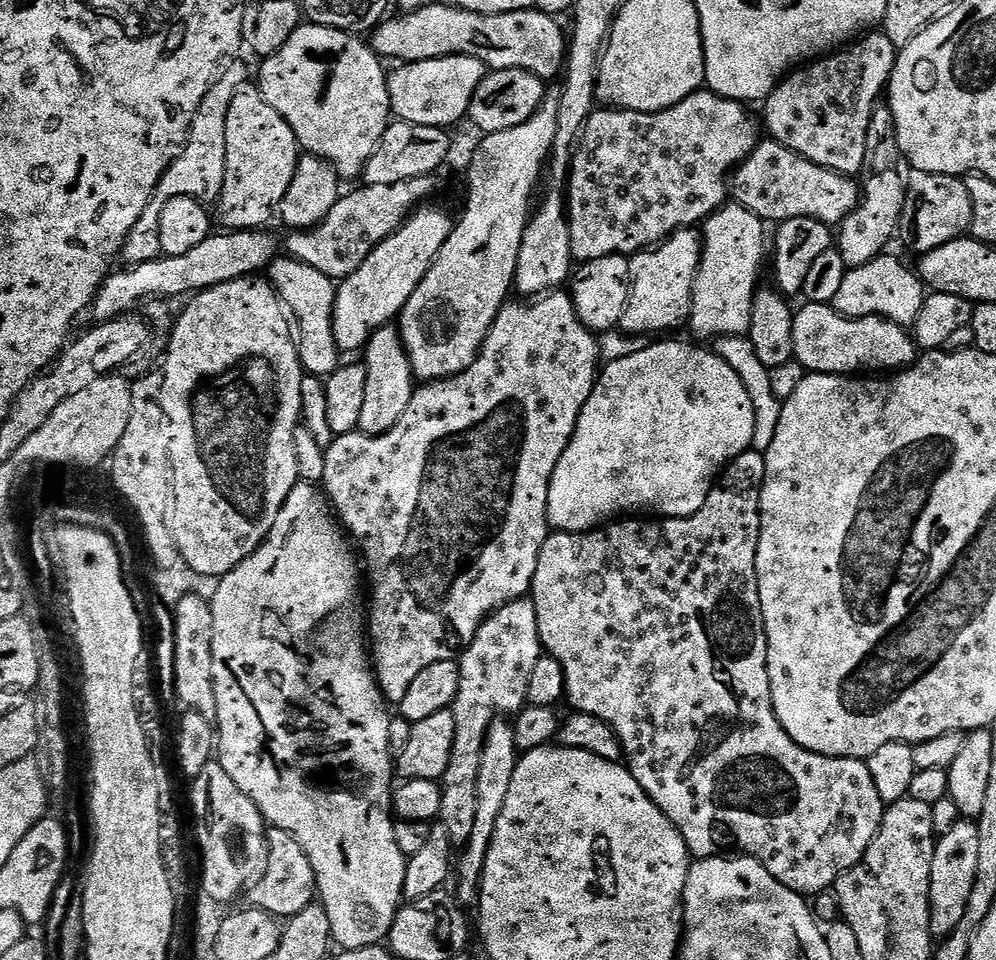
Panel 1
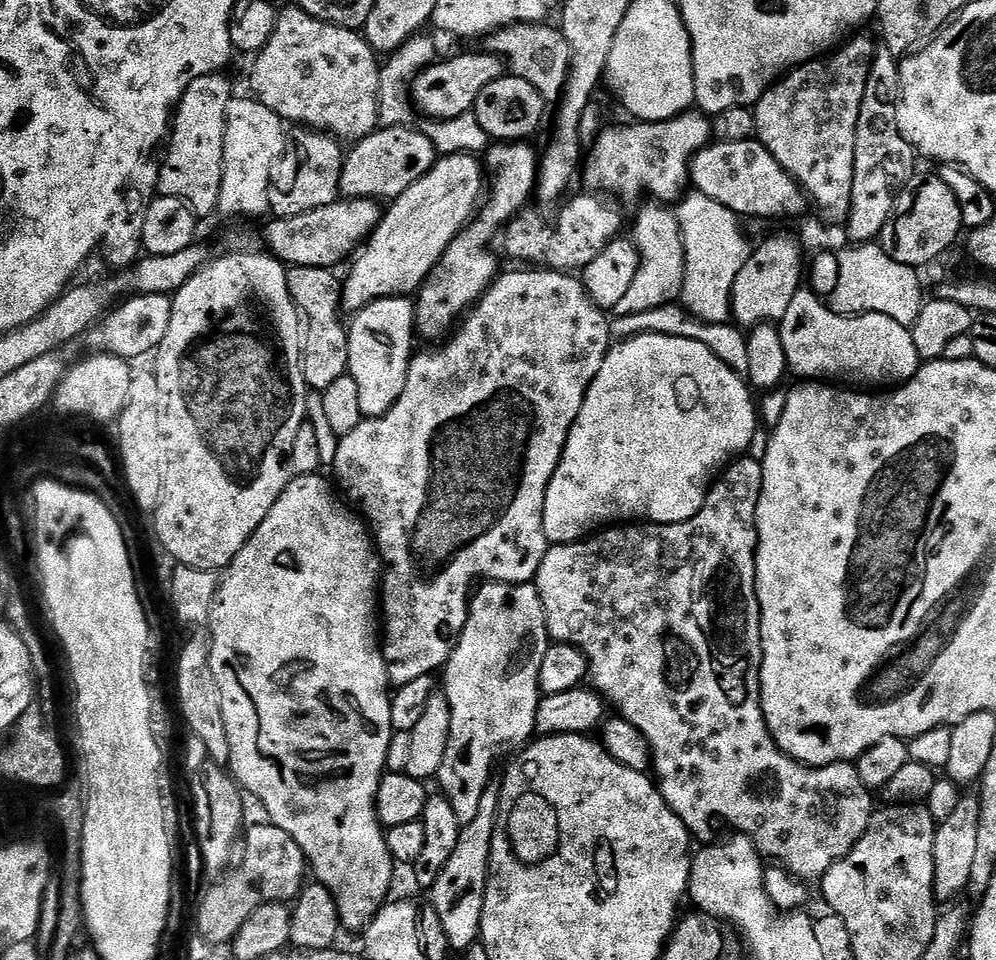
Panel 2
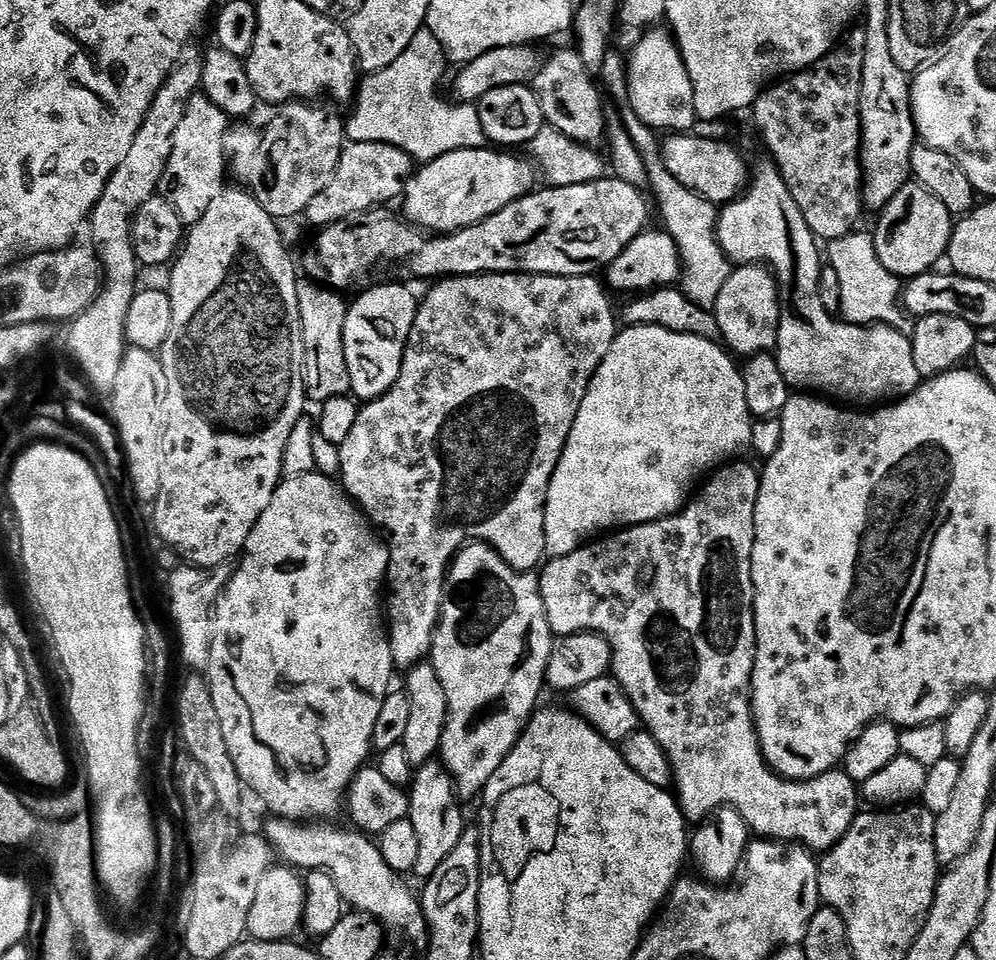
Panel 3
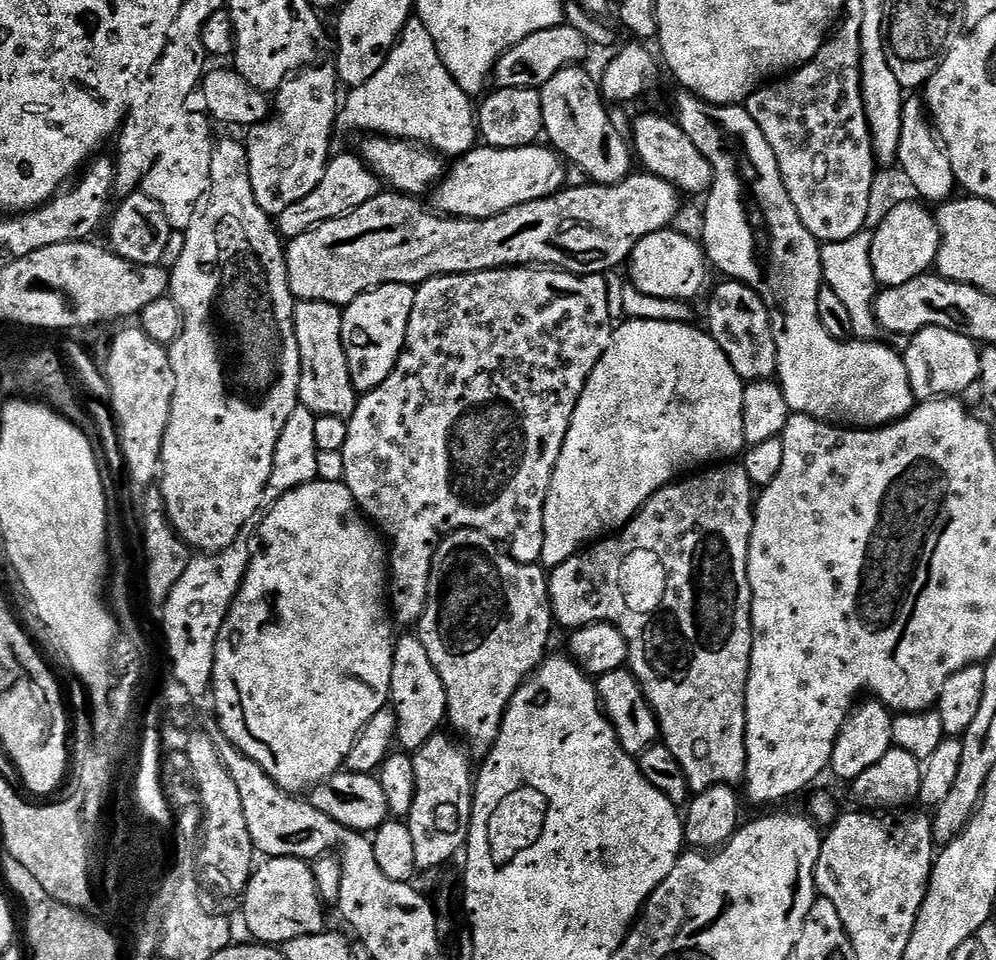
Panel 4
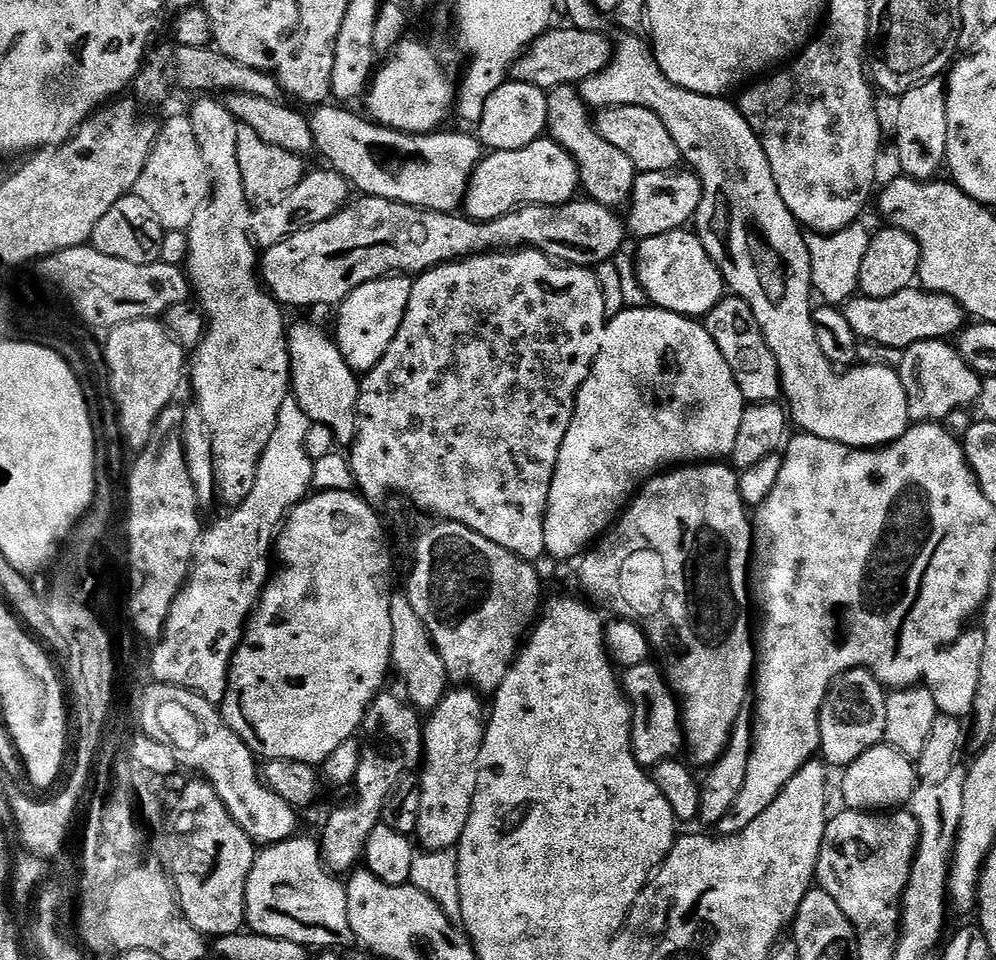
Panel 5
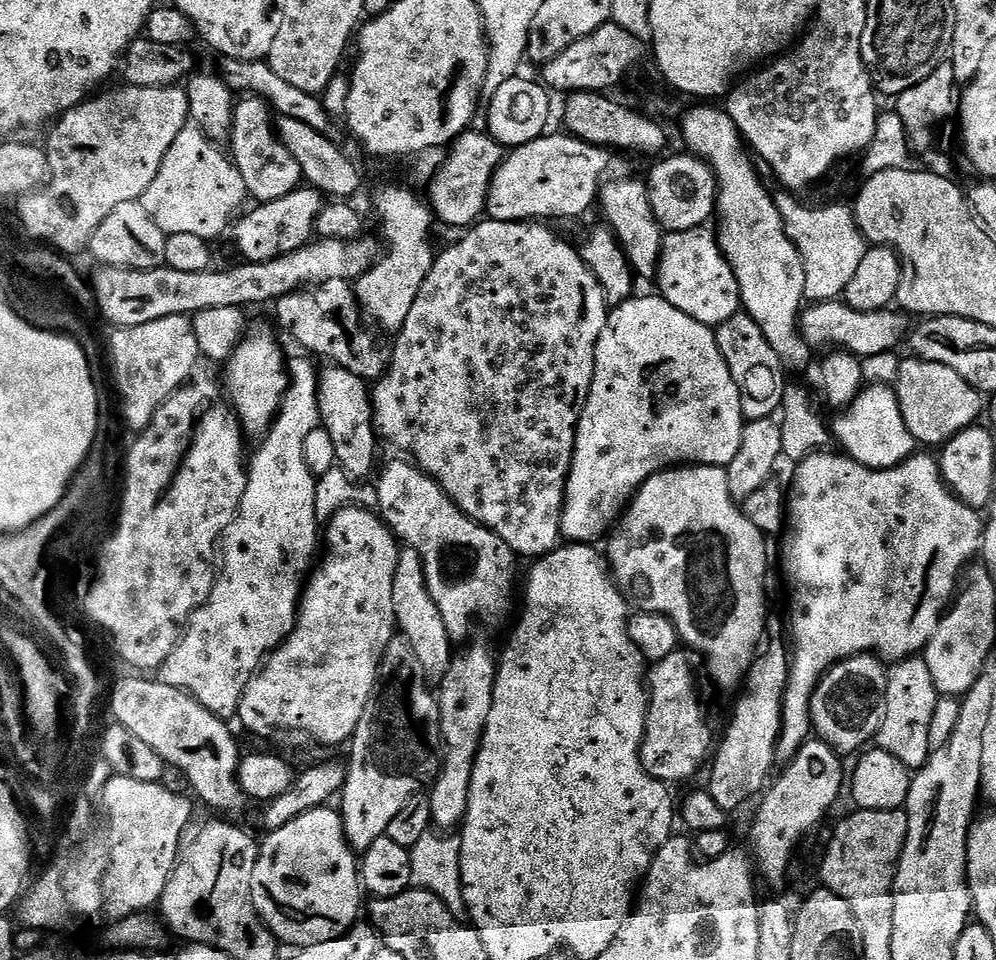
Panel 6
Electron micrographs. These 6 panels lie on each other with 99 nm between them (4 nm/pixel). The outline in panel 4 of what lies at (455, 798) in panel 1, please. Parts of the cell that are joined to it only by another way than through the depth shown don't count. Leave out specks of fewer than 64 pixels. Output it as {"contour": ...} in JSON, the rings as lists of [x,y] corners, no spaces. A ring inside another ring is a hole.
{"contour":[[[463,528],[443,537],[440,543],[436,545],[436,554],[432,563],[432,577],[428,587],[428,605],[424,607],[424,613],[420,615],[418,635],[422,646],[426,646],[426,654],[430,654],[430,662],[434,662],[434,670],[438,670],[438,678],[442,678],[442,686],[446,686],[447,723],[452,724],[453,729],[451,728],[451,731],[457,737],[462,738],[463,743],[473,753],[486,754],[492,749],[493,742],[498,738],[502,718],[506,714],[508,704],[514,698],[514,694],[518,691],[520,685],[544,663],[546,653],[549,651],[549,649],[547,650],[548,639],[552,636],[552,628],[554,629],[554,617],[550,594],[548,593],[548,576],[539,563],[520,564],[497,541],[491,540],[484,532],[479,532],[473,528]]]}

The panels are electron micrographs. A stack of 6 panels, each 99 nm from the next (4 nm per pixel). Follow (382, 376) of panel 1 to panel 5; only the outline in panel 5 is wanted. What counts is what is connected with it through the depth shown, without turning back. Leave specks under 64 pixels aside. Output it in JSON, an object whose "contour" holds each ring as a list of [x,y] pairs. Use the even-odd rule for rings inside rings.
{"contour":[[[393,274],[358,286],[358,290],[351,292],[339,305],[340,330],[335,332],[334,339],[353,372],[371,371],[390,350],[390,344],[404,321],[411,293],[412,280],[404,274]]]}

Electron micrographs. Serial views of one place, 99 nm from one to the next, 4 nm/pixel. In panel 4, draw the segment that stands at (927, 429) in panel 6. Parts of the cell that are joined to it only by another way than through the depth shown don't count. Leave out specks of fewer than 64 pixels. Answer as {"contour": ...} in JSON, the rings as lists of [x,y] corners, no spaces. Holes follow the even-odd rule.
{"contour":[[[930,326],[917,332],[907,341],[908,349],[902,355],[906,362],[906,372],[910,374],[910,386],[917,401],[956,398],[980,378],[980,348],[977,341],[966,334],[946,330],[942,326]]]}

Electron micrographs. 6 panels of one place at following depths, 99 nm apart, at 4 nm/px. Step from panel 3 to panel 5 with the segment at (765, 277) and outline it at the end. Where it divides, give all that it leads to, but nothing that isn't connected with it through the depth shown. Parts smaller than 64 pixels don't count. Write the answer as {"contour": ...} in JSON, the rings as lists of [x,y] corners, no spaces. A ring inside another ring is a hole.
{"contour":[[[735,294],[725,295],[724,299],[718,302],[718,306],[714,306],[714,310],[708,312],[706,327],[718,350],[722,350],[722,358],[726,358],[738,382],[738,390],[742,390],[748,404],[768,404],[781,399],[778,362],[754,318],[750,302]]]}

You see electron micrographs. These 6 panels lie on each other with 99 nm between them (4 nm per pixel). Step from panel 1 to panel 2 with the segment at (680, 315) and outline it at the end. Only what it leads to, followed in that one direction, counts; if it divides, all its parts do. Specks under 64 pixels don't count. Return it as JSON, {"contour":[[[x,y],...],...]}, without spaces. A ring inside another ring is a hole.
{"contour":[[[648,202],[637,214],[636,229],[630,236],[640,255],[640,265],[638,274],[634,274],[634,282],[630,282],[626,295],[618,301],[618,306],[614,309],[615,315],[633,316],[658,306],[677,303],[683,288],[686,258],[683,254],[683,234],[675,211],[663,203]]]}

